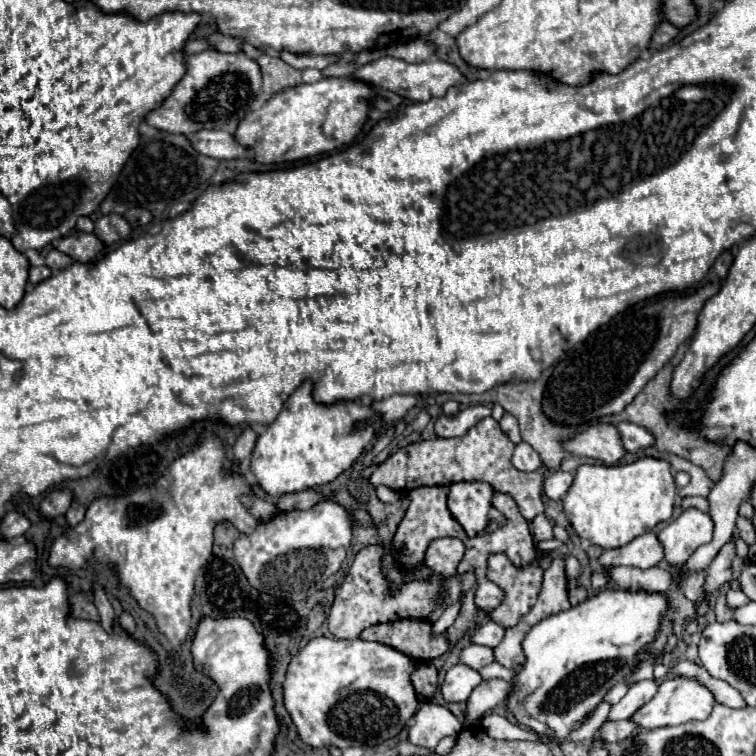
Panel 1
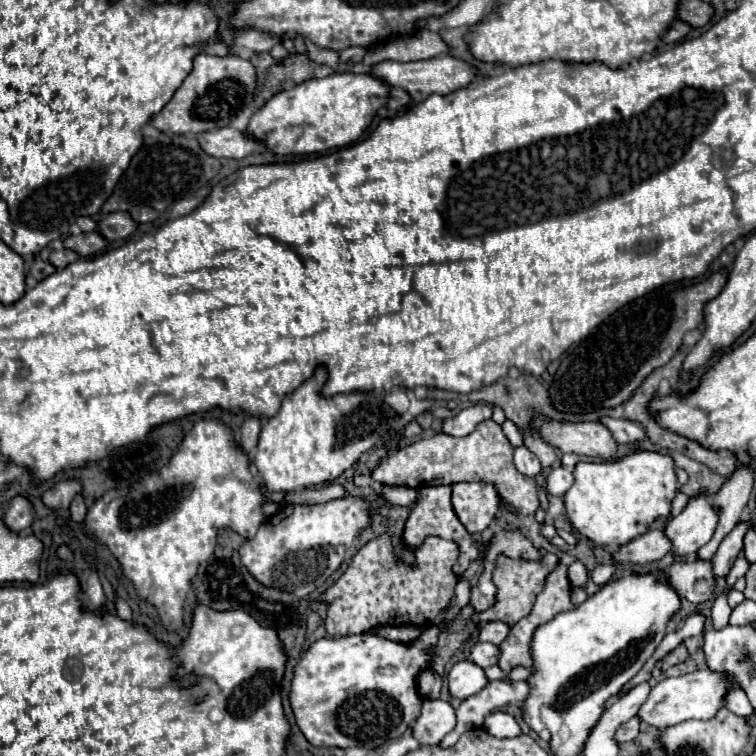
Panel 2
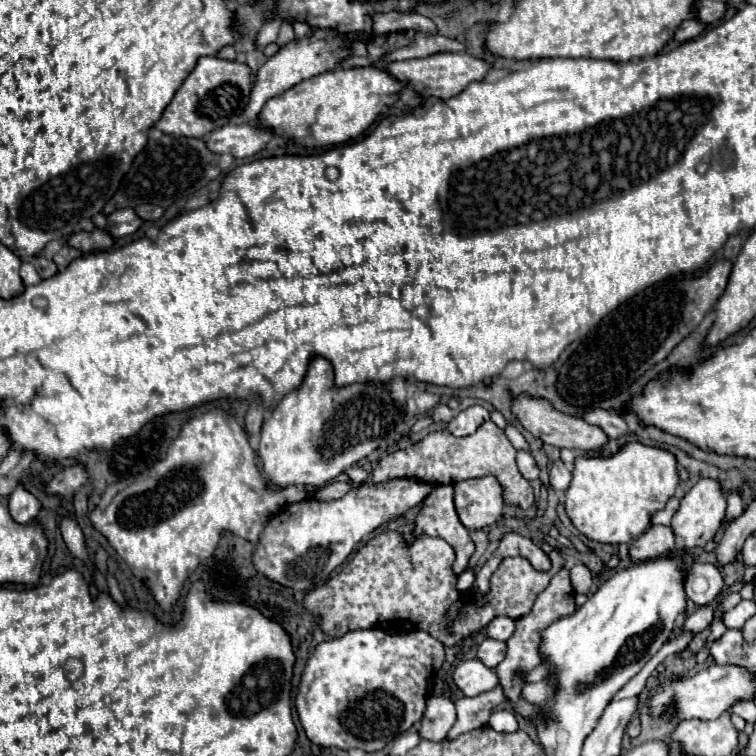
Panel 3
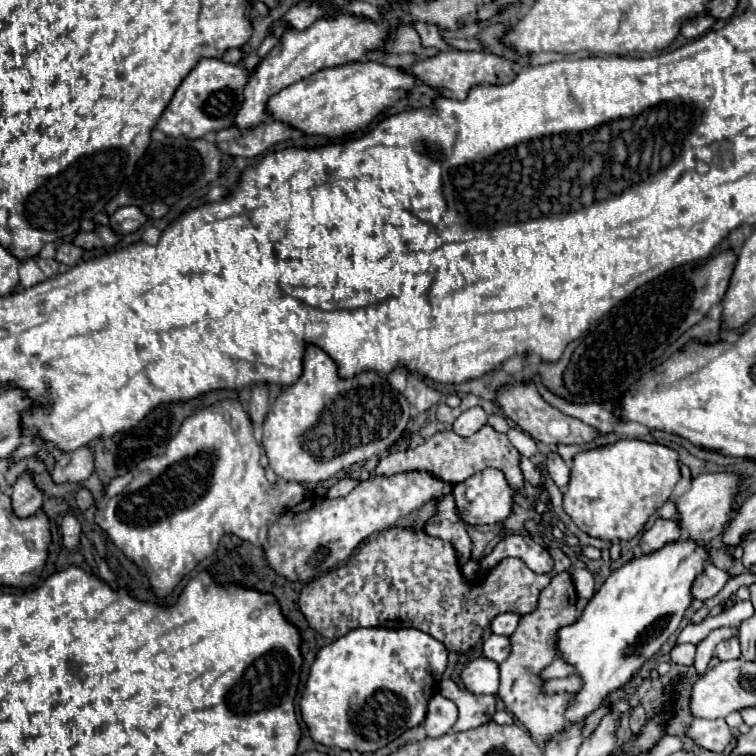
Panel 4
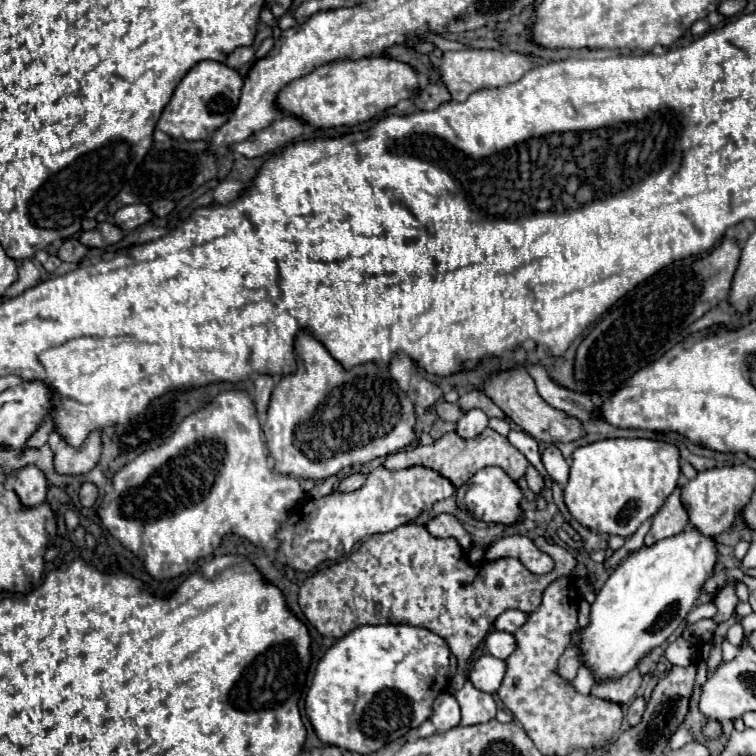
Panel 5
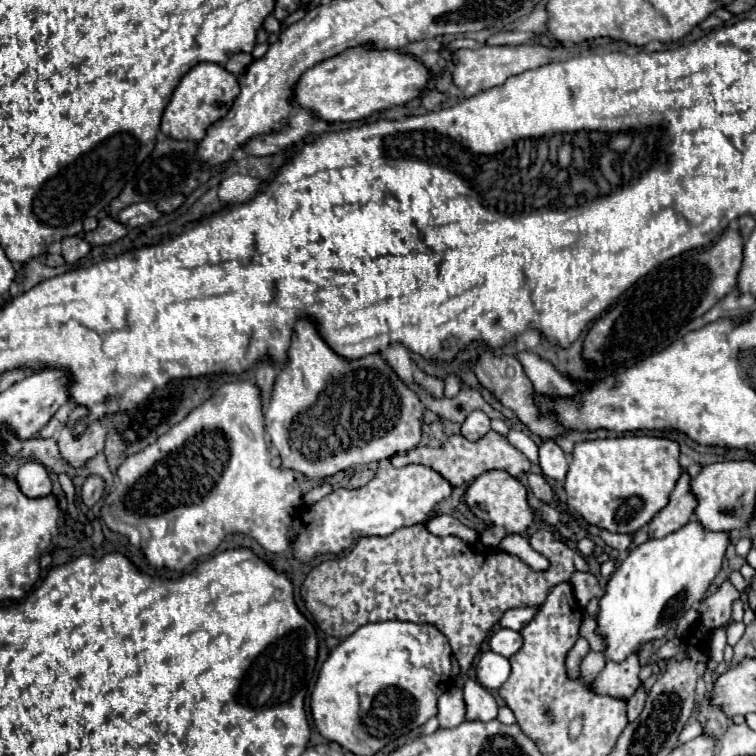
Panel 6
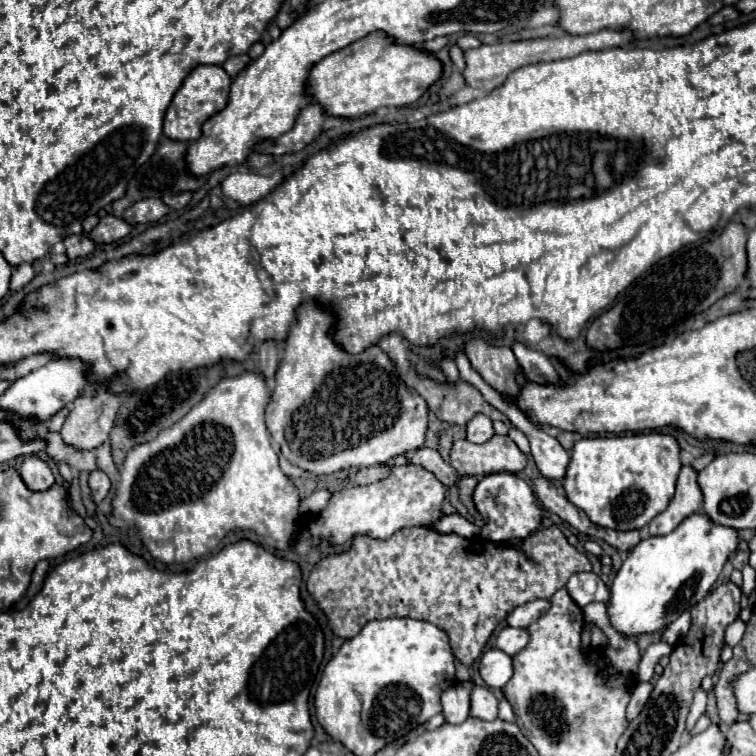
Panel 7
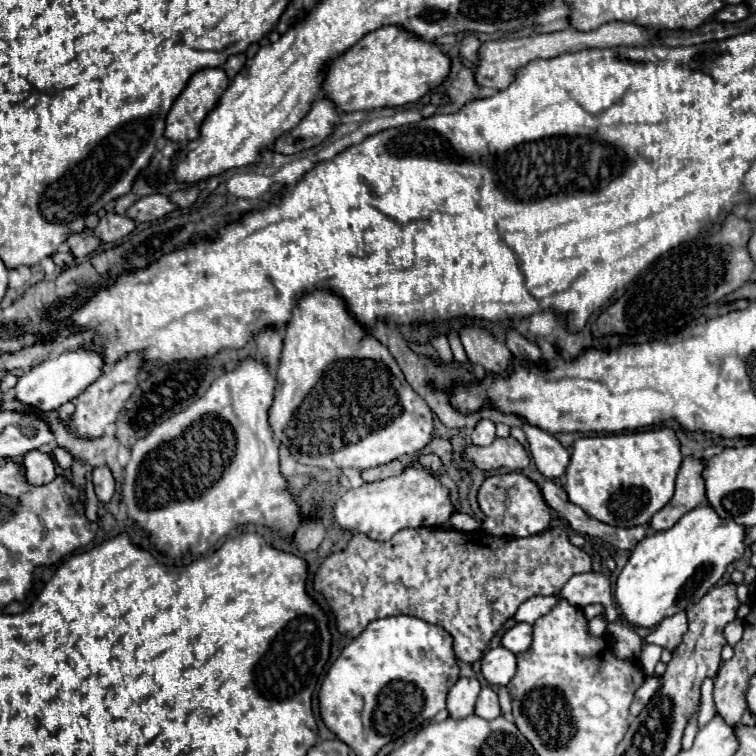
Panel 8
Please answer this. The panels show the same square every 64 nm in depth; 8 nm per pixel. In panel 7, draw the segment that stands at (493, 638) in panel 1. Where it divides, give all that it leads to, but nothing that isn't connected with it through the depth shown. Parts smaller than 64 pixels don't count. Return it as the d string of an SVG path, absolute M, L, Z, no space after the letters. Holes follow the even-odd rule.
M534 600L534 602L522 604L508 614L506 624L514 628L528 628L528 624L536 622L538 616L542 616L546 610L548 610L548 600Z

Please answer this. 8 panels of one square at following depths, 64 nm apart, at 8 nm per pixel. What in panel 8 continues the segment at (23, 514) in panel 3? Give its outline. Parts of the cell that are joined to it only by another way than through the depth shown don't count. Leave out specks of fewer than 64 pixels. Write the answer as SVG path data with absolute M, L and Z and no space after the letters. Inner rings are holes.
M42 450L28 452L24 456L24 460L22 460L22 466L24 466L24 472L26 472L26 480L32 486L42 486L42 484L48 484L48 482L52 482L56 478L54 462Z

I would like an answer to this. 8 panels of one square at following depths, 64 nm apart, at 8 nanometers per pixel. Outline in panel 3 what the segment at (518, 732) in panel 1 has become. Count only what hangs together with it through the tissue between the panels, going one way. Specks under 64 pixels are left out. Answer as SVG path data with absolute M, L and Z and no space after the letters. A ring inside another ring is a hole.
M496 710L492 712L490 720L488 720L488 726L496 732L516 732L518 730L518 722L516 722L516 716L512 712L506 712L506 710Z

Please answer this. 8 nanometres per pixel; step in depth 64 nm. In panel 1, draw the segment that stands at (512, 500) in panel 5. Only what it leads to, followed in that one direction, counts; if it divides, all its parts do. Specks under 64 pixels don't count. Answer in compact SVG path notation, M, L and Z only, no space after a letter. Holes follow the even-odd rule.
M456 482L448 490L448 510L470 538L488 524L486 514L492 506L492 492L492 486L486 482Z

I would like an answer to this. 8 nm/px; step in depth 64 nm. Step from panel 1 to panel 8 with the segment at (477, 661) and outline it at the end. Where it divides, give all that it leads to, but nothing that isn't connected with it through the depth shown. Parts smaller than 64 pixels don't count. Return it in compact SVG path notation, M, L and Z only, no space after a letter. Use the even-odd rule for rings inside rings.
M516 624L502 634L502 646L512 654L524 652L532 644L532 626L530 624Z

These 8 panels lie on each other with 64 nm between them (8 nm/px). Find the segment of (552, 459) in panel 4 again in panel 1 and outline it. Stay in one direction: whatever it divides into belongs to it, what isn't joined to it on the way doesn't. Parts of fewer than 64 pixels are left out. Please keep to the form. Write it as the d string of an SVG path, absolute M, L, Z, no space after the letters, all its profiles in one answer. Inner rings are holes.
M556 470L552 472L546 480L544 480L544 494L550 498L550 500L560 500L564 498L564 494L568 492L568 488L572 486L574 482L574 476L570 472L562 472L562 470Z

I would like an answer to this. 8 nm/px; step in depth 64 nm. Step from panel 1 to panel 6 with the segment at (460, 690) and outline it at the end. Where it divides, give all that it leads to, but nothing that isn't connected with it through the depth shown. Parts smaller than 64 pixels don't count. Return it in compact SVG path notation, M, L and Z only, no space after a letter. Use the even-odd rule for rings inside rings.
M484 652L476 664L476 680L486 690L498 690L508 678L508 672L508 658L496 656L494 652Z

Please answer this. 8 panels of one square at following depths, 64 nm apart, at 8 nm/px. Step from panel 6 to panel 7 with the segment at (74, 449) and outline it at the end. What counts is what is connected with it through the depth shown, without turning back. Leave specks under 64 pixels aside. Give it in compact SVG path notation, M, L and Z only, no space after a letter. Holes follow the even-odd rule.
M100 392L96 400L88 400L88 396L78 396L60 430L64 444L74 446L82 452L102 446L108 440L108 432L112 430L116 412L124 398L124 394L108 392Z

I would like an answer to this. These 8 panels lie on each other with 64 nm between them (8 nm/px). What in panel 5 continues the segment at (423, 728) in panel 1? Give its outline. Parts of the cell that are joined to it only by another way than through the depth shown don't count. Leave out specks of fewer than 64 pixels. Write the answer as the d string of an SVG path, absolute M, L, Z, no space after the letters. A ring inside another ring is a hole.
M442 692L434 704L432 704L432 716L430 722L434 724L436 732L446 732L454 728L460 722L460 706L456 704L456 698L448 692Z

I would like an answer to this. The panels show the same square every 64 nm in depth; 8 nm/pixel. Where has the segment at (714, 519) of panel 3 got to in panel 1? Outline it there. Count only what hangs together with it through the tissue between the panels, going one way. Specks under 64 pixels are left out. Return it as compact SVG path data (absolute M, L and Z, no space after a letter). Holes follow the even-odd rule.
M696 508L684 510L674 522L658 532L664 548L664 560L670 568L680 568L688 556L708 540L712 540L712 518Z

